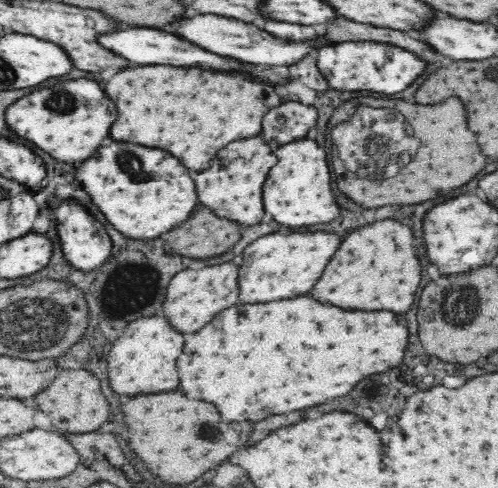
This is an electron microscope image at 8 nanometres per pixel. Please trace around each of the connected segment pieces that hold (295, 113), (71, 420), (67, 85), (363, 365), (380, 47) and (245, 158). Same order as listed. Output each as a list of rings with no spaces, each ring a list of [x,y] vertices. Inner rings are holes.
[[[286,102],[270,110],[262,120],[262,138],[268,144],[284,146],[298,138],[304,138],[317,123],[318,113],[314,105]]]
[[[60,369],[56,378],[33,398],[38,410],[50,418],[52,429],[62,433],[92,432],[108,420],[108,402],[100,392],[98,380],[88,370]]]
[[[70,80],[32,92],[6,110],[6,126],[22,140],[30,140],[62,162],[82,162],[92,156],[100,142],[108,136],[108,128],[116,118],[116,108],[104,96],[102,88],[92,80]]]
[[[300,296],[294,300],[278,300],[278,302],[270,302],[270,304],[238,304],[232,308],[226,308],[224,312],[218,312],[218,316],[214,320],[210,320],[200,332],[186,336],[184,350],[182,350],[180,358],[176,360],[178,380],[180,380],[178,386],[186,398],[194,398],[194,400],[198,398],[198,390],[200,390],[200,400],[212,402],[224,422],[246,422],[246,420],[260,422],[268,414],[284,414],[284,412],[292,412],[292,410],[302,410],[306,406],[318,406],[318,404],[326,402],[328,398],[344,396],[364,376],[380,372],[388,366],[398,366],[402,362],[402,354],[406,348],[406,336],[408,336],[406,328],[396,322],[396,316],[392,312],[344,312],[340,308],[332,308],[330,304],[320,304],[316,300],[310,300],[310,296]]]
[[[340,42],[336,46],[324,46],[318,52],[318,68],[328,80],[329,88],[336,90],[370,90],[382,94],[394,94],[408,88],[424,70],[424,62],[412,52],[398,46],[376,42]]]
[[[246,138],[236,140],[222,148],[212,160],[210,170],[196,172],[196,192],[198,200],[208,206],[216,216],[236,220],[240,224],[258,224],[264,216],[262,206],[262,184],[268,176],[268,170],[276,166],[278,158],[272,154],[268,144],[264,144],[262,138]],[[214,180],[232,180],[232,182],[214,182]]]

